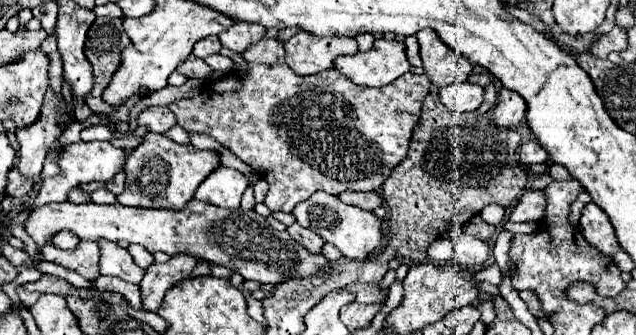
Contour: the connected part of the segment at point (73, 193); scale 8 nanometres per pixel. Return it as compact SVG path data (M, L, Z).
M75 186L75 188L69 190L67 200L73 202L73 204L83 204L83 202L91 202L91 194L87 194L87 192L83 192L79 186Z

